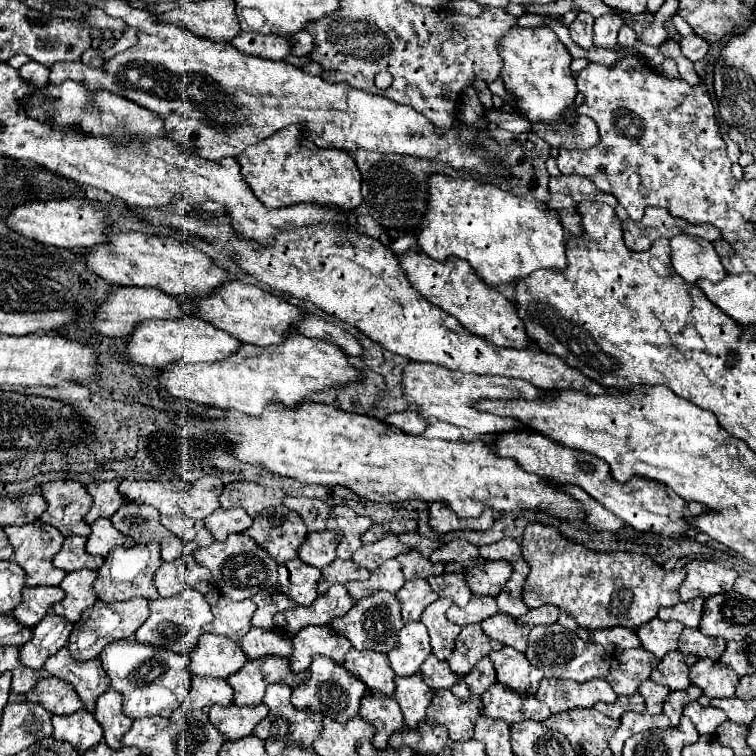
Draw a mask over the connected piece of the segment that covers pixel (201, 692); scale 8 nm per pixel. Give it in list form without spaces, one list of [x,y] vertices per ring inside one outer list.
[[[193,677],[187,699],[179,705],[171,719],[181,719],[187,711],[195,709],[209,709],[211,705],[231,705],[233,703],[233,689],[223,679],[207,679],[207,677]]]

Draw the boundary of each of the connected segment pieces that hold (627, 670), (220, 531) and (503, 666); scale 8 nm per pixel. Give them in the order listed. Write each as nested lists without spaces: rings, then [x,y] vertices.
[[[627,649],[619,653],[611,661],[611,671],[607,675],[607,683],[613,687],[617,695],[633,695],[637,693],[639,685],[649,679],[651,671],[659,665],[659,659],[649,651]]]
[[[219,507],[219,511],[215,511],[205,519],[205,527],[213,533],[217,541],[227,539],[231,533],[241,533],[249,525],[251,525],[251,517],[243,507],[237,507],[237,509]]]
[[[503,647],[499,651],[491,651],[489,657],[495,665],[499,683],[515,691],[535,695],[539,681],[543,679],[543,671],[531,667],[531,663],[527,663],[527,657],[523,653],[519,653],[513,647]]]

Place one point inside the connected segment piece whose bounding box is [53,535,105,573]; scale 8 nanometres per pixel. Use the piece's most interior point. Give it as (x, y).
(72, 556)

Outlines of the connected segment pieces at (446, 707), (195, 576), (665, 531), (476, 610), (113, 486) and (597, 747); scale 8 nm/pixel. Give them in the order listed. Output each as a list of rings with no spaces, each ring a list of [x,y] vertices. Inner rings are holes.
[[[447,689],[433,693],[425,721],[431,725],[445,725],[451,741],[467,741],[473,737],[479,715],[479,697],[459,699]]]
[[[185,543],[183,553],[167,563],[163,561],[155,573],[155,587],[161,597],[171,597],[179,593],[183,587],[193,587],[201,593],[209,593],[213,589],[213,575],[207,567],[199,565],[193,557],[197,543]]]
[[[509,431],[501,433],[493,445],[493,451],[497,457],[509,457],[517,461],[517,465],[527,471],[535,473],[541,479],[551,481],[553,485],[577,485],[583,491],[587,491],[593,499],[599,499],[603,507],[613,511],[619,519],[623,519],[627,525],[631,525],[637,531],[655,531],[663,537],[675,537],[685,539],[685,529],[689,529],[689,523],[685,523],[685,517],[699,515],[705,509],[699,503],[687,503],[675,495],[675,491],[663,487],[661,483],[655,483],[651,479],[631,479],[631,483],[615,483],[609,477],[609,467],[599,457],[589,455],[585,451],[575,451],[569,447],[563,447],[551,439],[545,439],[545,435],[539,435],[535,431]]]
[[[473,597],[465,607],[453,605],[447,611],[447,619],[451,619],[457,625],[467,625],[467,623],[481,623],[483,619],[491,617],[497,613],[497,603],[493,597]]]
[[[91,481],[87,485],[87,491],[93,497],[91,511],[85,515],[87,523],[93,523],[99,517],[111,517],[121,505],[123,497],[117,491],[119,481]]]
[[[591,707],[551,715],[543,721],[543,725],[561,731],[577,753],[601,755],[607,749],[607,743],[613,733],[617,731],[619,719],[607,717]]]

